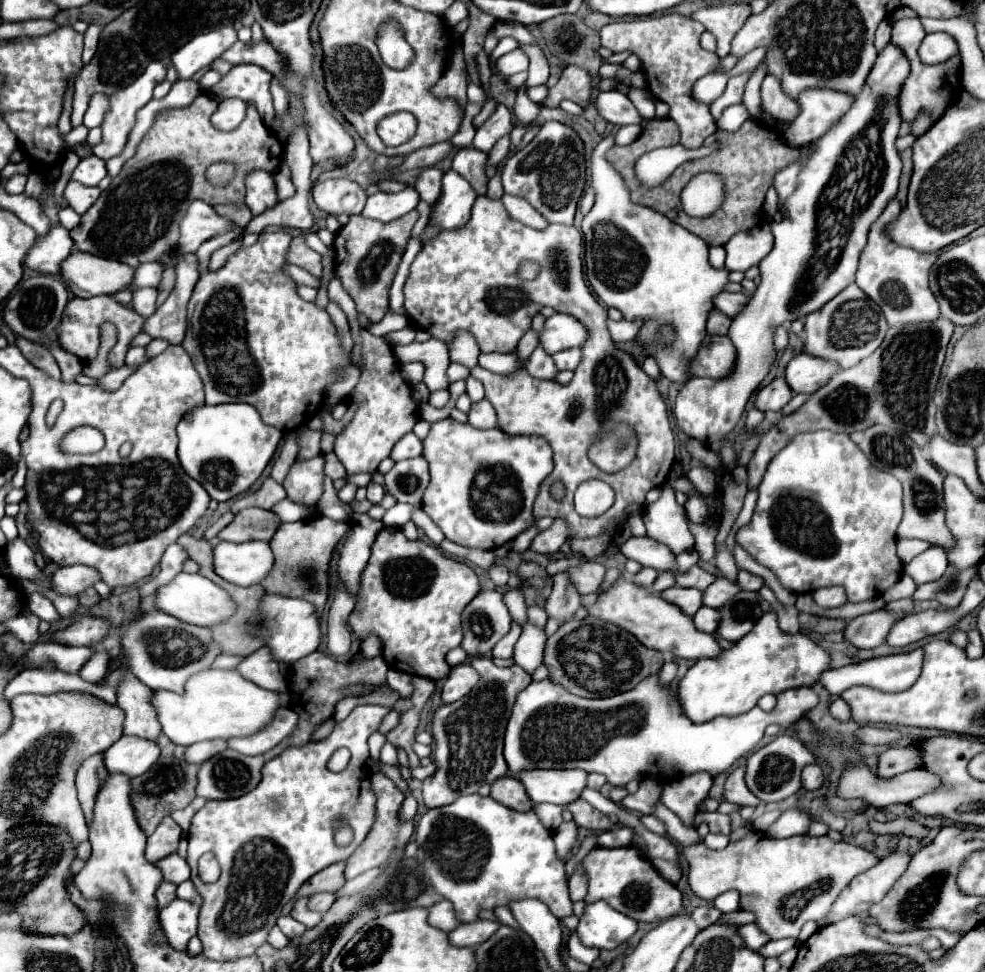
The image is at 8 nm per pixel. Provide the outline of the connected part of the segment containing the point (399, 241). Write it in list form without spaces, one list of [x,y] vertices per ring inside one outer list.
[[[411,210],[409,214],[391,220],[391,222],[379,222],[379,220],[371,220],[365,216],[349,216],[349,222],[337,232],[335,236],[335,274],[341,280],[343,288],[347,290],[347,294],[353,298],[357,312],[365,314],[371,322],[379,322],[385,312],[389,310],[389,288],[393,282],[393,276],[397,272],[397,266],[401,262],[401,256],[405,252],[407,240],[411,236],[413,224],[417,222],[417,210]]]

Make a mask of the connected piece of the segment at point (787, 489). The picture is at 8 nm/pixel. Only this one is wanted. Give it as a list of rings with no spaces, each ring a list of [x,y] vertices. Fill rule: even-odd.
[[[829,430],[799,434],[769,462],[759,484],[755,514],[749,524],[737,530],[735,540],[795,594],[815,592],[823,586],[843,586],[849,602],[873,600],[893,588],[903,572],[895,552],[895,530],[903,516],[901,498],[901,482],[891,474],[877,470],[849,436],[833,434]]]

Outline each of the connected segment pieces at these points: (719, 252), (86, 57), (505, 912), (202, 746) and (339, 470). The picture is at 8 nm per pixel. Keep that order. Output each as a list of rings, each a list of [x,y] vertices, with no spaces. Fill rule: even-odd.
[[[713,246],[713,248],[709,248],[709,262],[711,262],[715,268],[723,268],[725,248],[723,248],[723,246]]]
[[[89,24],[87,32],[85,32],[85,50],[83,50],[83,62],[85,64],[93,58],[95,50],[97,50],[97,44],[99,44],[99,36],[101,36],[101,26]]]
[[[503,906],[503,908],[497,908],[497,910],[495,910],[495,916],[499,918],[499,922],[501,922],[501,924],[507,924],[507,926],[519,928],[519,924],[517,924],[517,920],[515,920],[513,912],[511,912],[507,906]]]
[[[207,740],[207,742],[197,742],[189,748],[185,748],[185,760],[193,762],[193,764],[201,764],[207,758],[223,752],[227,748],[225,740]]]
[[[331,452],[325,456],[325,474],[331,478],[331,480],[337,480],[337,478],[343,478],[343,464],[339,462],[339,458]]]

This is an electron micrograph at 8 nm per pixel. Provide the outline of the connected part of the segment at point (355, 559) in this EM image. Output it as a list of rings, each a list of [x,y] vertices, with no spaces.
[[[353,514],[351,522],[353,522],[351,524],[353,532],[351,532],[351,536],[347,538],[347,542],[341,550],[339,574],[343,578],[343,584],[345,584],[347,592],[357,602],[361,574],[363,574],[363,568],[369,560],[371,544],[375,542],[377,532],[383,528],[383,522],[371,520],[367,514]]]

